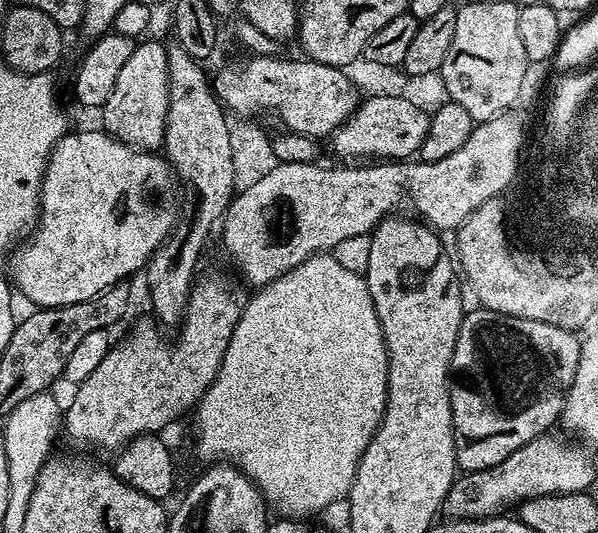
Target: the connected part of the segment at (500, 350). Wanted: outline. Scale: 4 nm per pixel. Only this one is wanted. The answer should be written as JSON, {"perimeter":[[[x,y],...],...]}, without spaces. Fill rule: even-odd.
{"perimeter":[[[467,310],[462,317],[456,349],[450,362],[450,400],[456,461],[463,472],[488,469],[500,465],[508,453],[516,453],[520,445],[528,445],[538,435],[545,435],[562,417],[566,391],[576,377],[576,365],[582,348],[579,336],[568,329],[532,321],[524,317],[501,315],[495,311]]]}

